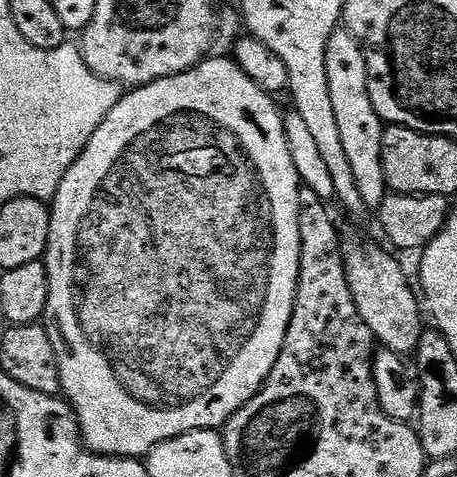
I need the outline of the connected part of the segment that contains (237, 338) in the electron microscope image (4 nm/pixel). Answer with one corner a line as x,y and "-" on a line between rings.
211,56
203,59
188,71
177,73
164,79
156,79
147,85
140,85
129,90
127,95
119,96
116,107
108,111
108,115
96,127
92,139
84,147
82,154
72,163
72,167
64,175
60,183
60,191
56,191
50,211
50,230
48,231
48,243
44,260
48,271
48,303
44,314
44,324
48,339
52,339
52,351
58,360
58,370
62,380
61,392
74,416
78,419
80,436
85,448
91,453
101,453
107,457
132,457
135,459
145,458
150,450
160,443
164,443
173,437
184,435
188,431
197,429
221,430
221,425
225,426
231,417
236,416
238,410
253,399
258,394
258,390
265,385
276,359
280,359
280,351
284,347
284,339
288,331
288,323
292,319
294,310
294,300
298,290
298,276
300,275
300,223
298,222
298,191
300,182
296,163
292,163
292,151
288,151
288,139
286,138
286,122
283,114
278,114
278,109
274,106
275,98
263,91
261,85
249,77
238,64
233,60
225,61
222,57

